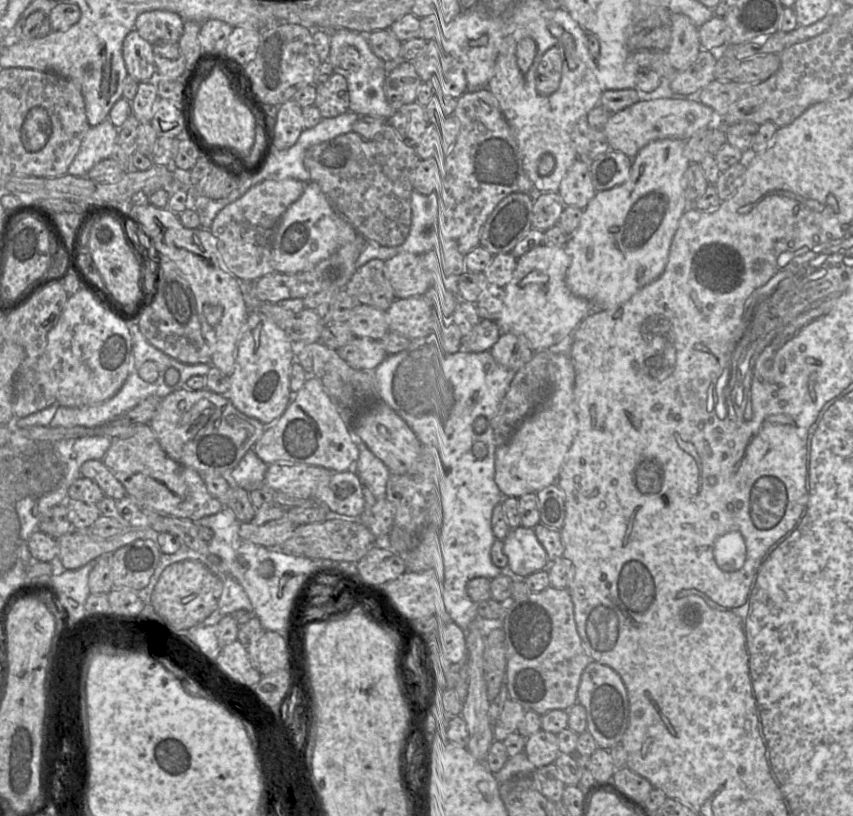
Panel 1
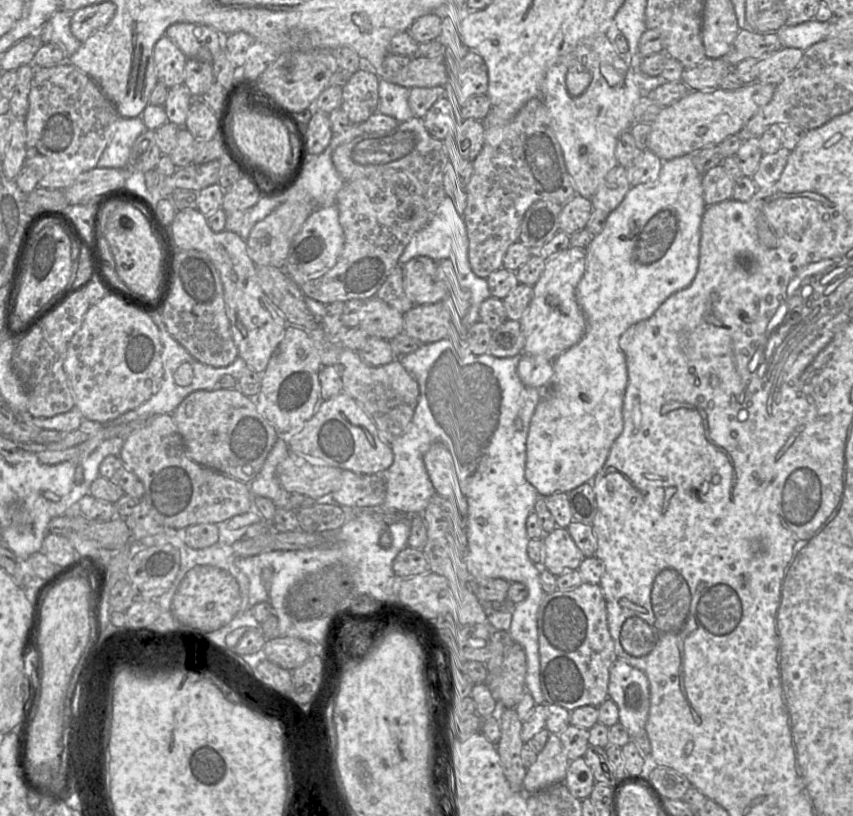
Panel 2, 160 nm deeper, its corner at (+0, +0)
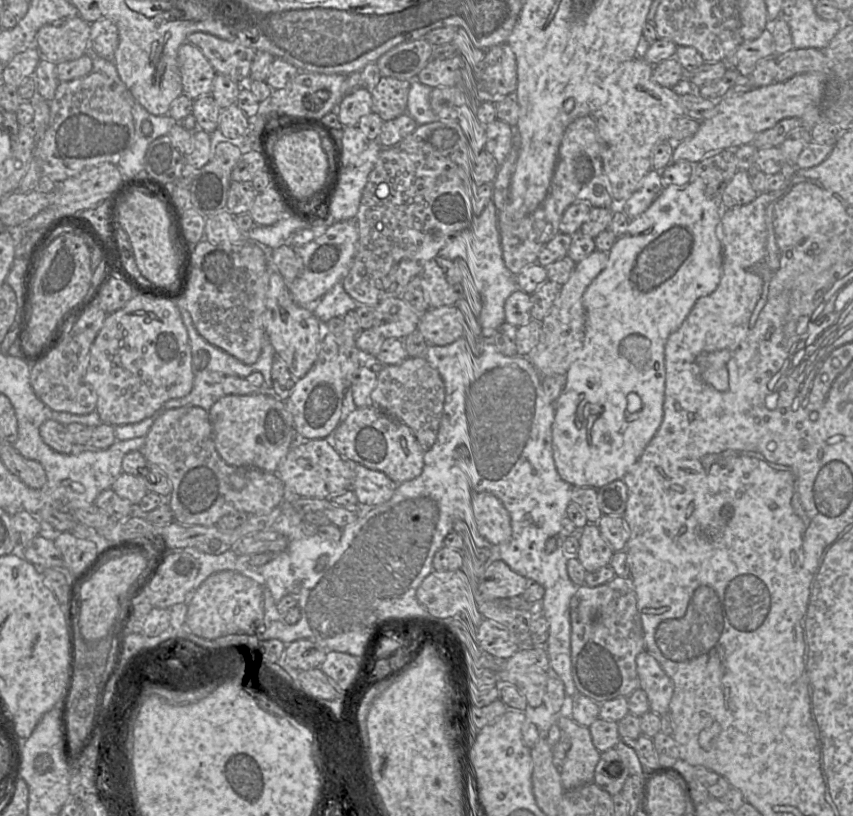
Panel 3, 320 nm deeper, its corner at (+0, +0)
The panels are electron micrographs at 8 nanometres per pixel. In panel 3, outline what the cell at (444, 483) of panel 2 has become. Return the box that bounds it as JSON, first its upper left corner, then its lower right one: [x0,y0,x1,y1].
[471,492,511,545]

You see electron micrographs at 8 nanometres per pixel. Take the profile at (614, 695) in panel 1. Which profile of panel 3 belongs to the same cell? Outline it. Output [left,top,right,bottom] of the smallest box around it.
[636,652,674,715]

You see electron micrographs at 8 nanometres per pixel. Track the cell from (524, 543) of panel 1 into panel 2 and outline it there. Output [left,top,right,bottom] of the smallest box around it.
[539,528,585,576]

